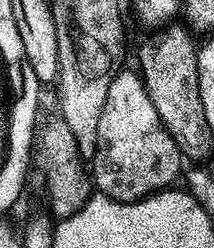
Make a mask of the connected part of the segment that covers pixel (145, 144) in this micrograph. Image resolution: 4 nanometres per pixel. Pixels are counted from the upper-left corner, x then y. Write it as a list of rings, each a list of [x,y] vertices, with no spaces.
[[[120,68],[109,83],[105,107],[101,107],[101,123],[97,123],[95,166],[89,169],[94,188],[102,196],[128,203],[174,186],[185,165],[173,135],[165,131],[165,123],[161,123],[161,115],[157,115],[157,107],[153,107],[153,99],[145,91],[142,76],[132,69]]]

